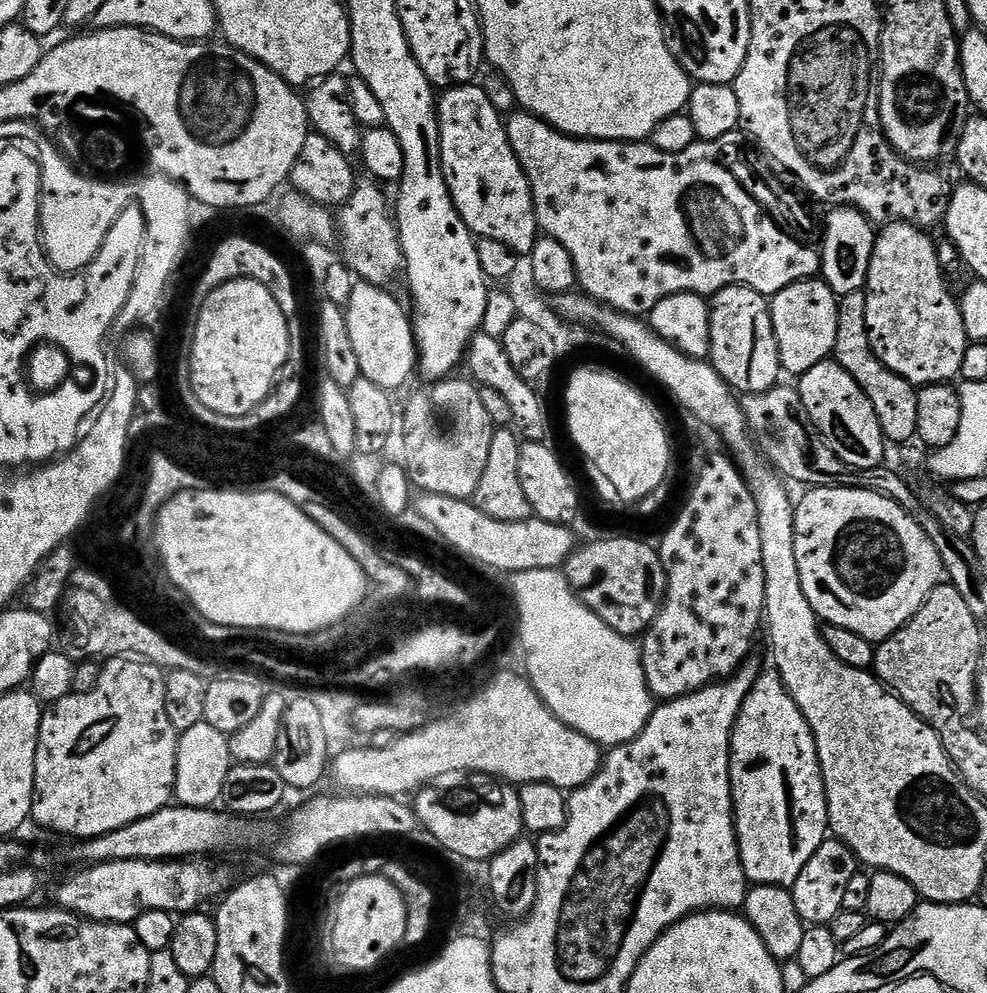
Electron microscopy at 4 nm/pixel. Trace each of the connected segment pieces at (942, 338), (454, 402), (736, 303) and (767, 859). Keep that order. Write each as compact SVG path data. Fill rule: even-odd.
M893 222L887 225L876 237L866 285L866 326L874 354L878 354L881 362L894 370L894 374L917 386L948 384L957 379L970 343L957 297L938 266L936 244L928 236L931 235L915 224Z
M445 378L429 383L428 388L421 387L417 390L413 397L410 398L410 402L404 409L405 414L405 426L404 436L406 438L406 454L403 458L403 465L408 469L408 479L412 481L413 485L421 493L429 492L430 494L438 494L439 496L445 496L446 498L454 498L455 500L467 500L471 501L476 495L478 490L478 482L482 482L482 470L486 470L486 458L490 454L490 442L492 441L492 434L494 431L494 425L490 414L486 414L486 406L482 406L482 398L480 397L480 388L477 387L471 379L465 378L465 380L456 380L457 378Z
M735 284L710 300L710 363L716 373L737 393L762 394L781 383L782 369L778 342L774 338L769 301L752 288Z
M775 670L761 671L754 682L746 702L742 702L740 716L732 731L732 757L730 758L732 783L732 810L736 821L736 841L744 873L753 885L773 884L791 889L793 882L806 870L806 862L814 858L814 850L829 839L828 799L822 766L816 749L816 739L784 685L784 679Z

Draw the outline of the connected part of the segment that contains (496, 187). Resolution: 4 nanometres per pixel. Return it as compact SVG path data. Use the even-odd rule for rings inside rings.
M476 82L459 84L457 88L447 89L439 97L438 115L442 170L446 178L446 186L450 190L452 201L462 222L466 222L472 235L479 239L494 238L494 242L502 242L510 246L512 252L531 253L534 242L538 239L536 211L532 205L532 191L524 168L508 141L505 117L498 110L494 110L490 98L486 98L483 87Z

